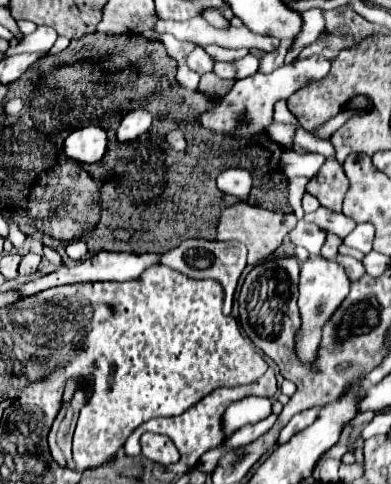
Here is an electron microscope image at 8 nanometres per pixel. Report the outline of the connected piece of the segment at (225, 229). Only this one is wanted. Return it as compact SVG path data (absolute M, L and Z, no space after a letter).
M245 200L237 206L231 206L227 210L223 210L221 222L219 222L219 230L217 230L217 240L237 240L243 242L249 250L249 264L261 264L265 262L283 242L283 238L293 230L298 222L297 217L293 213L287 212L271 212L259 206L249 206Z

